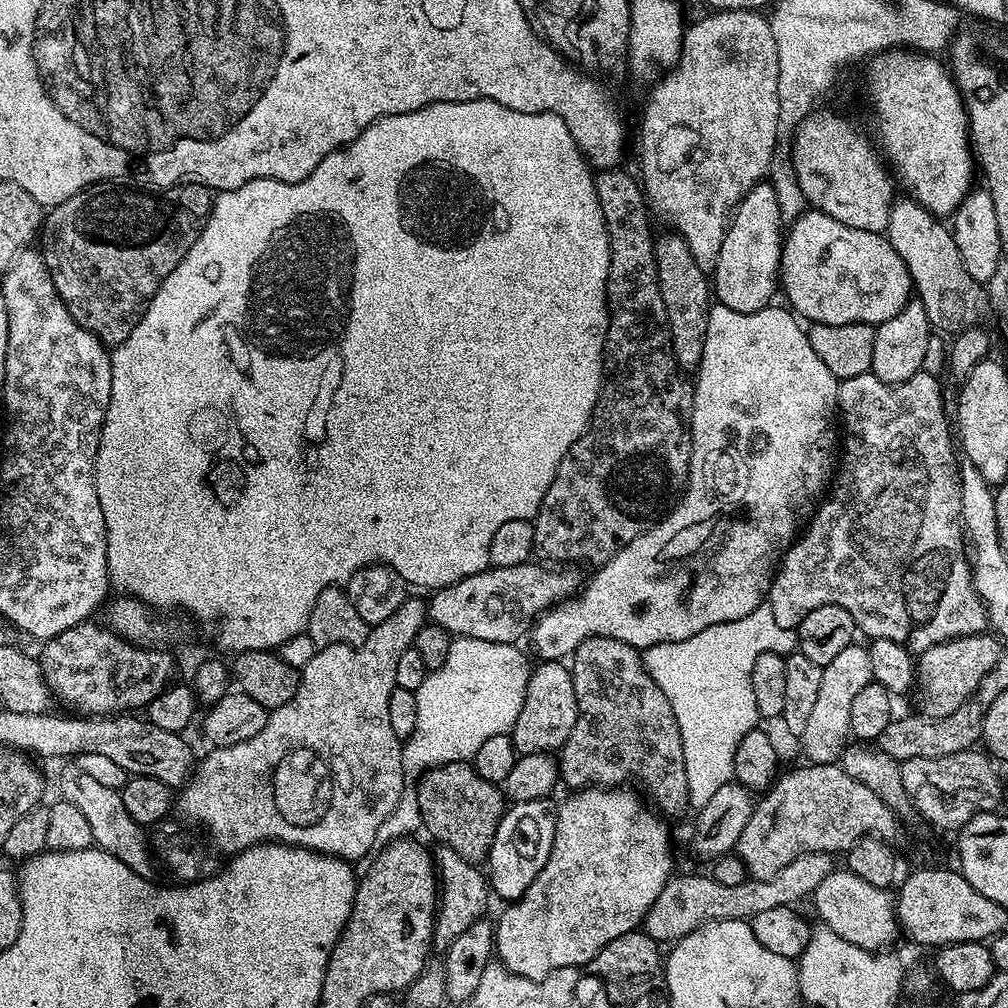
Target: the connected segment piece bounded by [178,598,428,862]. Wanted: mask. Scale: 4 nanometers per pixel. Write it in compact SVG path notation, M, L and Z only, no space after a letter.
M405 598L402 606L398 606L398 610L394 610L394 614L386 618L386 622L375 625L369 631L366 642L362 642L362 646L351 648L349 644L339 644L317 650L314 658L310 658L310 662L306 662L306 666L300 669L298 694L286 706L271 709L266 726L262 726L262 730L258 730L254 738L246 738L246 742L238 742L234 746L225 748L213 747L212 753L201 764L199 761L195 765L192 775L188 777L187 784L179 789L178 812L180 808L181 814L186 819L201 824L208 831L207 839L217 853L235 854L255 844L275 842L293 844L295 848L308 848L311 852L324 852L327 856L338 856L341 860L349 862L357 862L356 860L362 859L364 855L367 857L377 847L379 826L390 818L391 812L398 806L399 800L406 791L402 742L398 734L394 734L394 729L390 727L390 698L393 690L397 688L394 670L398 667L402 654L406 654L406 650L415 645L418 630L424 627L427 620L427 603L423 599L420 601Z

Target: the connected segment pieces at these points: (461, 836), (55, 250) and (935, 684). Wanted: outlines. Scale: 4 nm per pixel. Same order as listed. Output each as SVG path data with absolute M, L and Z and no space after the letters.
M454 761L425 772L415 781L414 791L423 831L428 831L437 845L462 854L471 864L487 861L494 834L498 834L500 819L506 811L506 797L497 785L486 782L471 763Z
M112 182L89 184L78 194L66 198L66 202L55 205L49 211L52 213L43 217L42 235L38 240L54 290L58 290L66 310L70 310L78 326L90 330L90 334L98 337L105 346L120 344L130 330L134 330L158 286L162 286L165 278L179 266L190 246L194 246L202 234L214 199L213 193L199 182L181 182L157 191L157 196L123 192L120 188L123 187Z
M979 632L973 636L954 638L946 642L929 644L915 661L916 704L919 715L937 720L946 718L946 714L954 714L958 706L962 706L976 692L976 687L986 678L990 670L998 662L1002 651L1001 641L995 635Z

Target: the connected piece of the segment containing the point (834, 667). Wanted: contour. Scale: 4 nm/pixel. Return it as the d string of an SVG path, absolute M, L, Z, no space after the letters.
M854 642L841 650L825 668L822 668L822 683L818 690L818 699L806 730L798 738L798 744L804 747L804 760L809 764L835 764L843 757L844 749L850 744L850 710L854 707L854 698L862 686L873 683L868 648L860 642Z

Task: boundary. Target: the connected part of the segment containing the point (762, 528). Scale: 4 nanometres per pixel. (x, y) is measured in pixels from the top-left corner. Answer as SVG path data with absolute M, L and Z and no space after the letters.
M719 302L713 303L710 314L706 318L706 346L702 350L702 362L695 373L692 389L692 453L688 471L688 488L667 515L657 520L638 538L634 538L634 542L618 550L618 554L614 554L612 560L599 565L593 571L596 573L589 580L587 577L586 587L579 593L578 598L565 600L563 604L558 604L555 608L543 613L533 623L530 641L532 640L533 646L536 647L541 661L563 661L575 653L579 644L586 642L592 636L618 638L618 642L626 642L638 650L666 642L682 642L686 638L694 638L694 634L710 626L746 618L750 610L765 603L772 579L776 577L776 570L780 567L780 561L784 559L784 553L796 539L798 530L803 529L806 521L813 515L814 505L825 495L838 464L840 381L834 374L830 374L829 368L822 363L822 358L814 354L814 346L810 346L805 325L787 307L776 307L769 306L762 310L754 310L754 314L738 314L738 310L730 310L730 306Z

